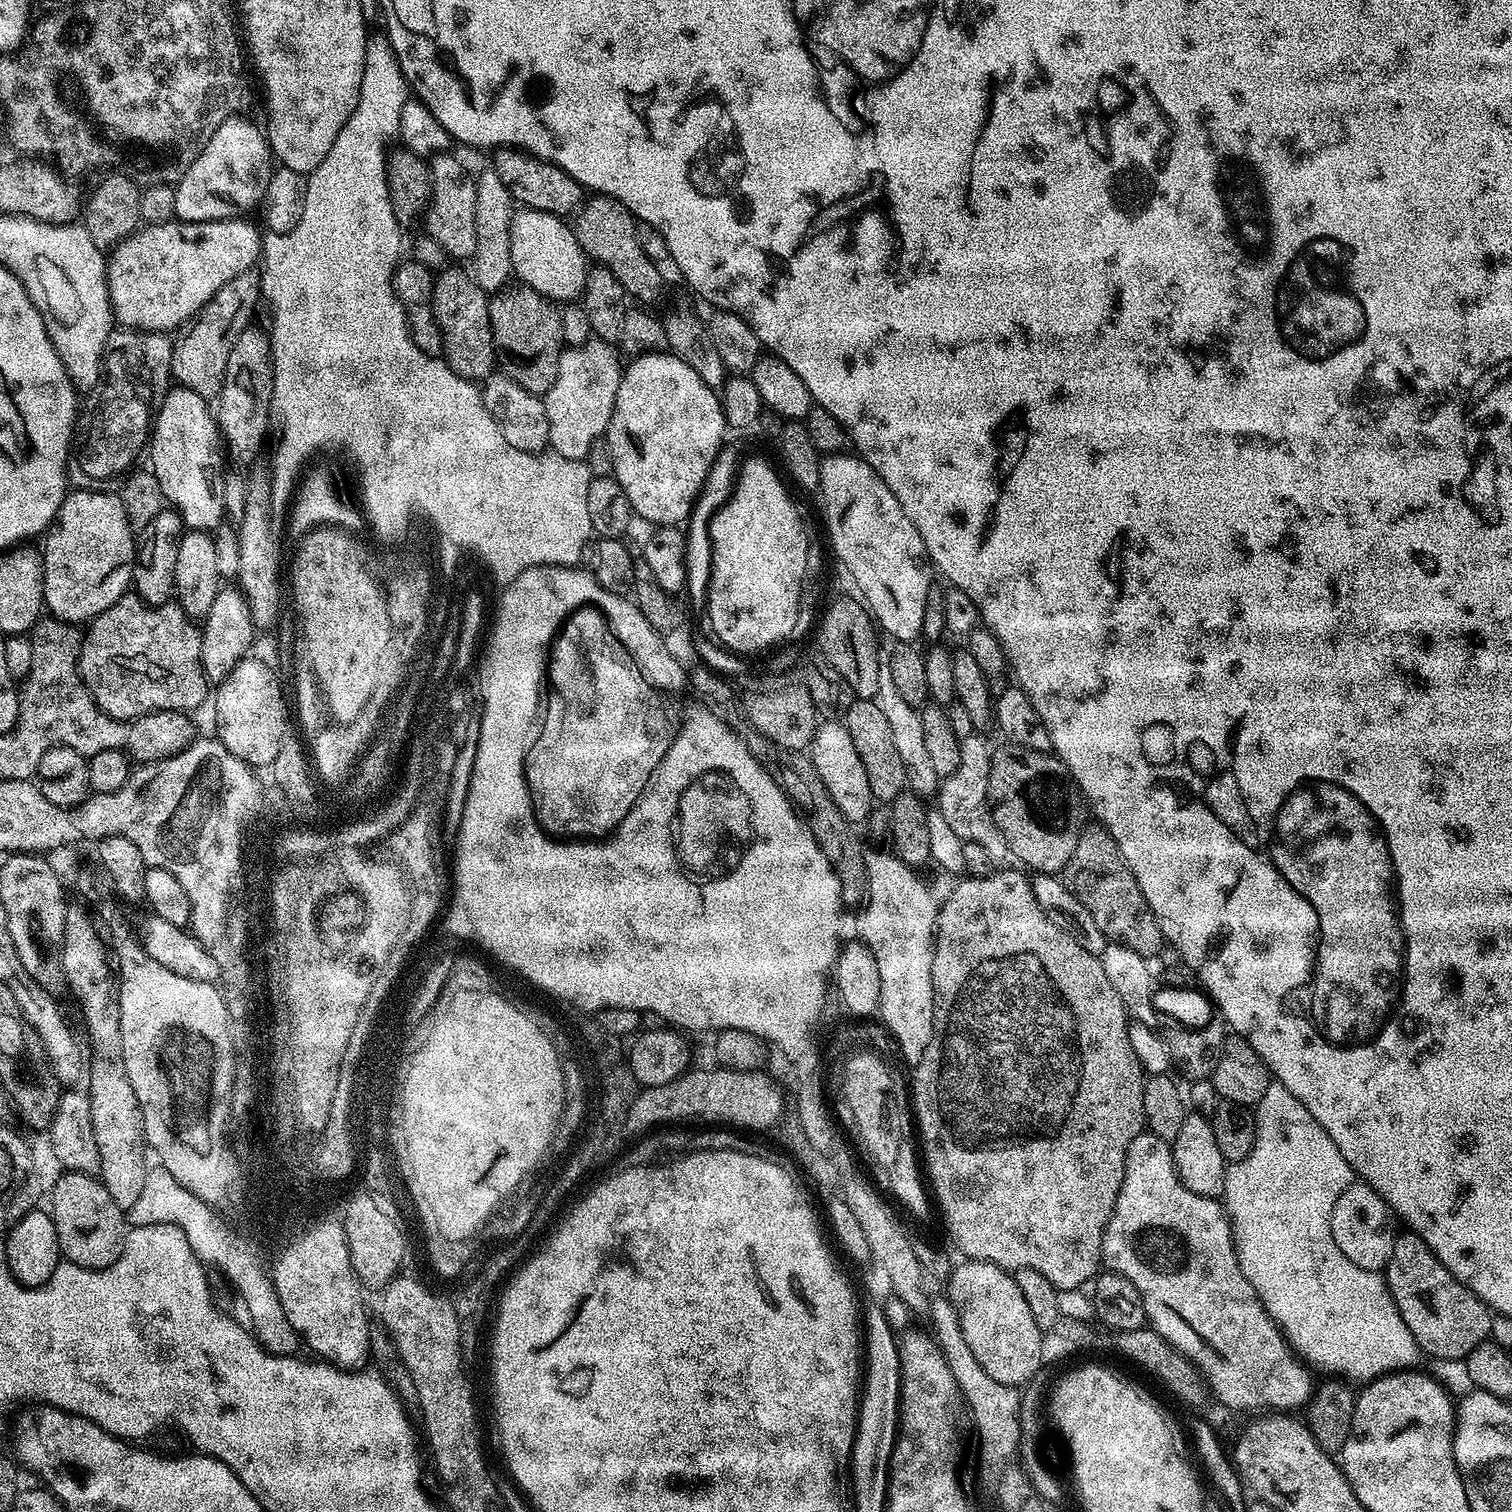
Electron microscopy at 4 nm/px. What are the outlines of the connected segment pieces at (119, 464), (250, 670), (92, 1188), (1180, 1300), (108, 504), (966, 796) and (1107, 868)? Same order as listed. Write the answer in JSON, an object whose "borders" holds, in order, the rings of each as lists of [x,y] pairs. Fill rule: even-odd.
{"borders":[[[[105,351],[104,358],[100,362],[100,380],[93,386],[92,391],[83,397],[76,427],[72,433],[70,456],[74,464],[80,467],[81,474],[88,480],[112,480],[120,475],[123,477],[133,467],[131,464],[135,462],[136,455],[143,448],[145,451],[149,443],[150,408],[148,412],[148,403],[151,402],[152,396],[148,393],[148,380],[140,368],[143,368],[141,361],[136,360],[132,352]]],[[[245,658],[230,670],[230,674],[224,680],[219,681],[214,688],[214,700],[216,696],[216,732],[220,743],[226,746],[230,754],[234,754],[242,762],[253,764],[255,767],[266,767],[274,762],[273,752],[279,744],[280,727],[290,721],[290,708],[284,705],[280,682],[276,678],[276,672],[264,660],[252,660]]],[[[65,1171],[52,1188],[50,1215],[58,1230],[63,1259],[79,1268],[109,1268],[122,1254],[126,1235],[126,1212],[110,1198],[106,1186],[87,1172]]],[[[1147,1130],[1140,1132],[1138,1138],[1134,1138],[1134,1142],[1130,1142],[1130,1146],[1126,1150],[1124,1181],[1120,1187],[1112,1217],[1104,1231],[1102,1246],[1100,1247],[1100,1258],[1103,1267],[1107,1271],[1122,1274],[1126,1278],[1130,1278],[1130,1282],[1134,1282],[1134,1286],[1138,1286],[1138,1294],[1142,1294],[1142,1302],[1148,1315],[1147,1323],[1155,1332],[1162,1334],[1162,1338],[1166,1338],[1166,1342],[1170,1342],[1170,1346],[1174,1346],[1179,1350],[1200,1371],[1205,1385],[1210,1389],[1211,1395],[1213,1392],[1226,1407],[1260,1408],[1265,1404],[1268,1407],[1265,1409],[1268,1410],[1296,1410],[1292,1408],[1303,1409],[1308,1401],[1311,1400],[1314,1391],[1314,1383],[1312,1384],[1313,1373],[1301,1363],[1296,1354],[1289,1348],[1280,1328],[1268,1317],[1268,1312],[1262,1306],[1256,1291],[1250,1286],[1250,1282],[1246,1282],[1246,1278],[1238,1266],[1236,1248],[1232,1245],[1232,1231],[1228,1225],[1228,1219],[1221,1201],[1186,1190],[1186,1186],[1182,1186],[1182,1182],[1176,1177],[1176,1167],[1172,1161],[1171,1143],[1158,1138],[1154,1133]]],[[[69,491],[60,504],[55,520],[49,524],[43,540],[44,608],[52,611],[49,613],[55,619],[77,626],[91,622],[98,614],[110,610],[110,606],[114,606],[114,602],[118,602],[118,598],[129,591],[138,540],[126,518],[123,499],[117,493],[115,496],[112,492]]],[[[973,734],[960,742],[960,757],[958,770],[954,774],[943,777],[938,789],[938,811],[946,818],[947,825],[964,842],[975,842],[983,846],[990,858],[997,862],[1009,859],[1008,843],[998,830],[992,817],[992,810],[988,806],[988,783],[990,782],[990,762],[993,749],[983,740],[983,735]]],[[[1099,822],[1089,823],[1074,846],[1074,854],[1062,873],[1069,890],[1090,910],[1098,930],[1102,930],[1105,941],[1129,947],[1145,958],[1159,957],[1166,941],[1134,874],[1126,866],[1114,838]]]]}

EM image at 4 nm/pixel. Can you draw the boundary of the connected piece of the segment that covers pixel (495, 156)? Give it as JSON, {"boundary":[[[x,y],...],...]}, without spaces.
{"boundary":[[[501,146],[495,149],[491,156],[491,171],[496,172],[498,178],[502,178],[502,186],[510,190],[513,201],[517,205],[568,218],[579,209],[585,199],[586,192],[581,184],[574,178],[570,178],[570,174],[566,174],[550,160],[539,160],[532,153],[511,146]]]}

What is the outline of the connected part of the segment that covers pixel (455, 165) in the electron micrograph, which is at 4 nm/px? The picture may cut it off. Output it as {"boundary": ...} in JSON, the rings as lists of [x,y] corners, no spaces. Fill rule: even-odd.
{"boundary":[[[437,154],[431,157],[432,197],[423,217],[426,234],[442,246],[445,257],[456,262],[464,262],[471,257],[476,248],[474,234],[474,202],[476,201],[476,181],[464,173],[464,168],[452,157],[452,154]]]}

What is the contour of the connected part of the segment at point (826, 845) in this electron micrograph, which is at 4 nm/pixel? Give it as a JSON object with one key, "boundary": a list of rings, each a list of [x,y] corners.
{"boundary":[[[774,744],[770,745],[770,756],[766,756],[760,764],[774,778],[774,782],[780,785],[780,789],[787,794],[789,800],[798,809],[812,832],[812,837],[818,842],[822,854],[830,862],[834,874],[840,883],[840,899],[845,905],[863,905],[868,890],[868,875],[866,874],[866,862],[864,853],[866,845],[860,841],[857,825],[850,823],[834,806],[834,798],[822,786],[822,778],[818,778],[818,770],[814,770],[811,755],[804,752],[787,752],[785,748],[774,750]]]}

